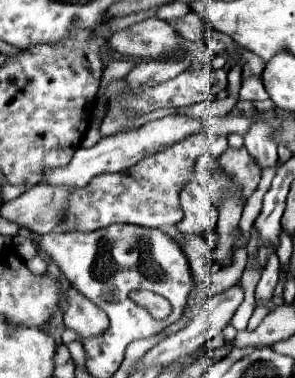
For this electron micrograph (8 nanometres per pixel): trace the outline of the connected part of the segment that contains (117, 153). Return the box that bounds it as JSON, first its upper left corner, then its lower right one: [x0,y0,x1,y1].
[43,116,257,186]

